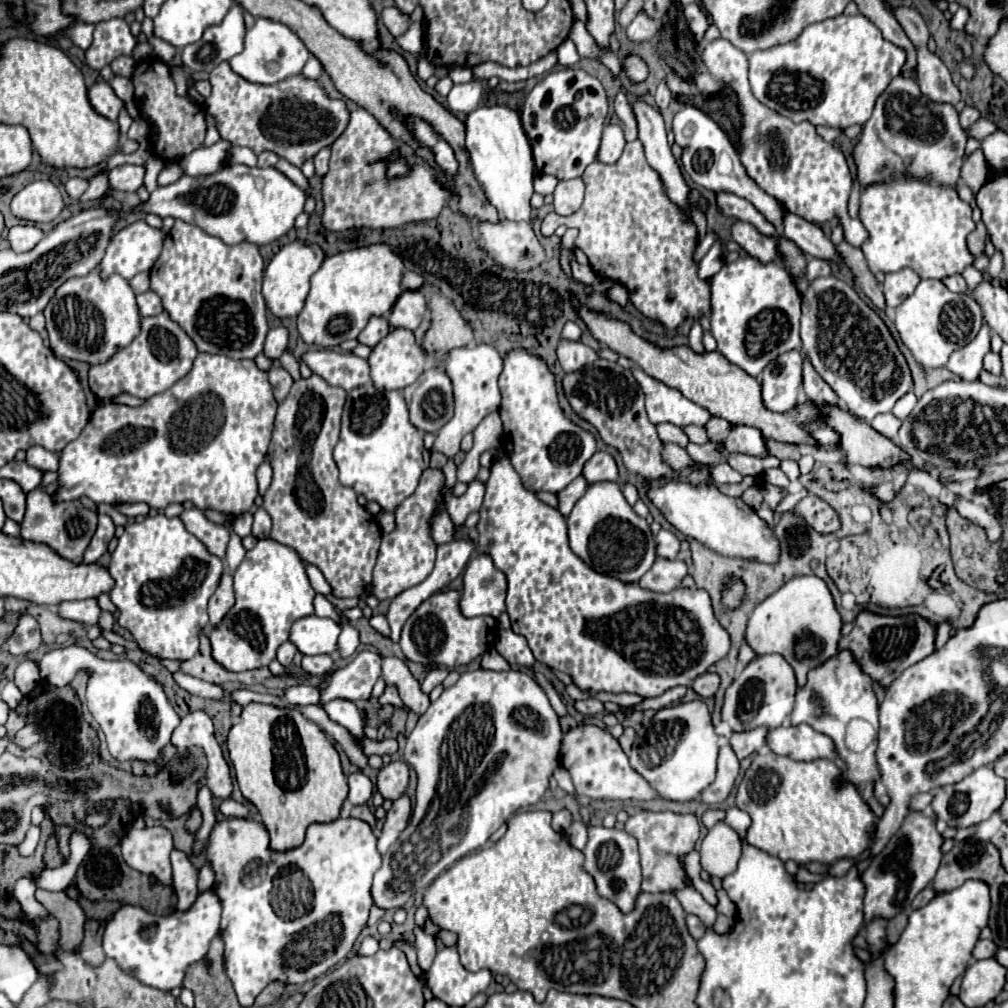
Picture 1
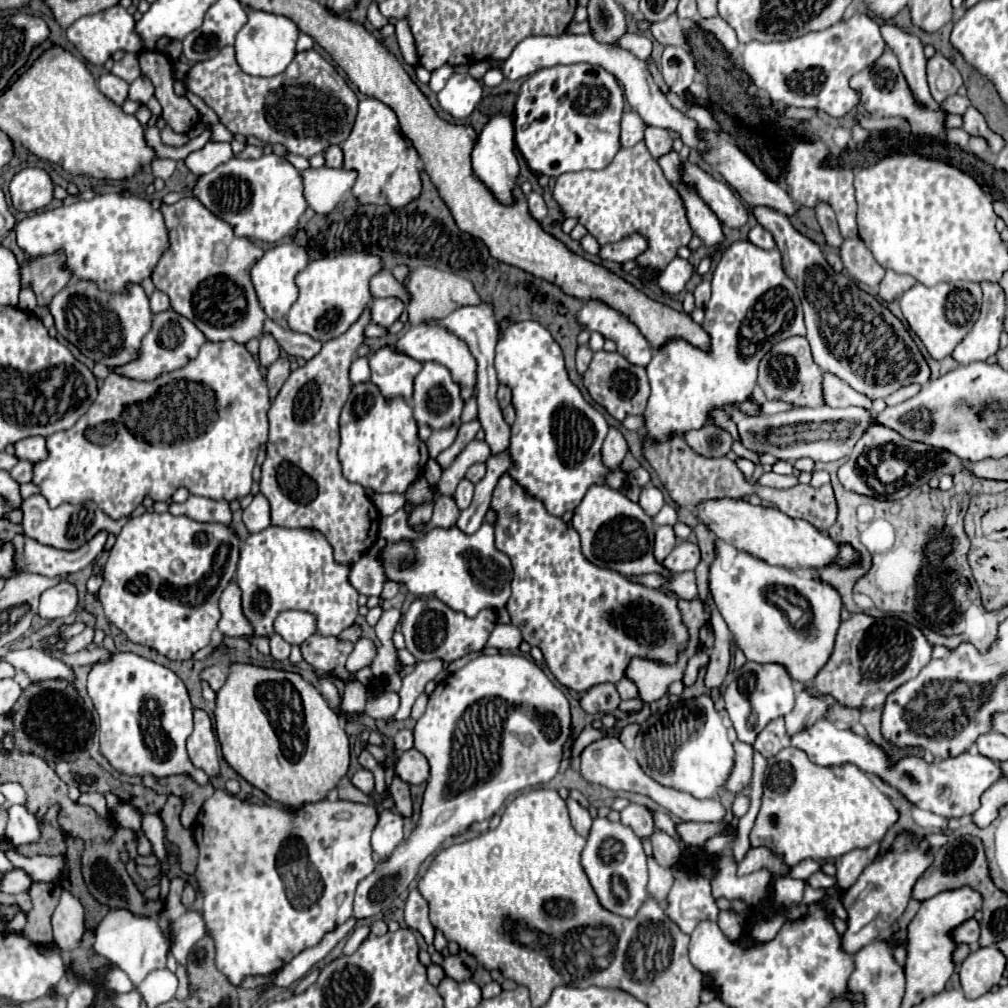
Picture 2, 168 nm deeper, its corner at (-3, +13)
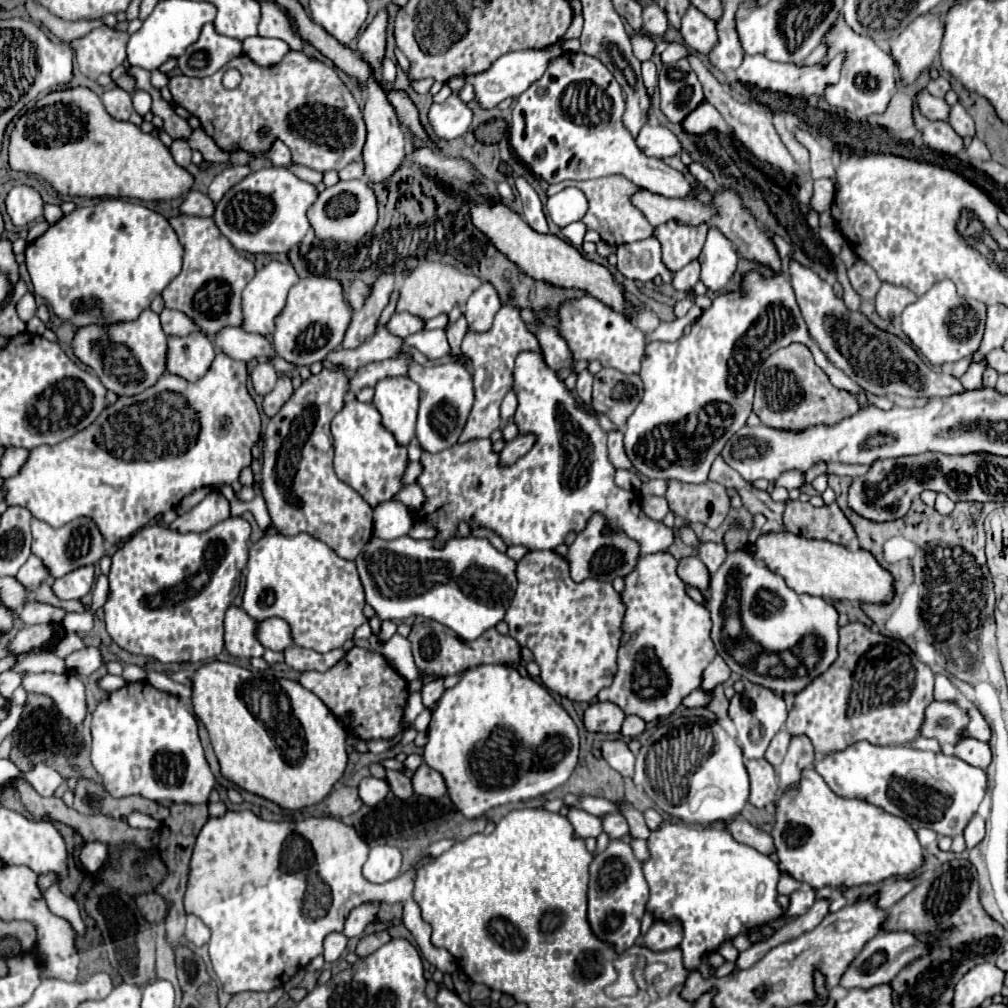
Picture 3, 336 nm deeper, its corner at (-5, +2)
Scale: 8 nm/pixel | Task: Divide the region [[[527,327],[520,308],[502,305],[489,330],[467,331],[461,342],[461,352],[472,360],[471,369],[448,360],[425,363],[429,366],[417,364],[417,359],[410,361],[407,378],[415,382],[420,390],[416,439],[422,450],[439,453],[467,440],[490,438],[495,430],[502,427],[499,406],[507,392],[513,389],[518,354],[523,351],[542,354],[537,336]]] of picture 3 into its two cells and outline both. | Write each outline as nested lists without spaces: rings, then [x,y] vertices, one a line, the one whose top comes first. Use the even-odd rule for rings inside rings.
[[[502,305],[495,314],[491,328],[483,332],[467,331],[461,342],[461,352],[472,360],[471,373],[474,382],[475,401],[468,416],[458,443],[475,438],[490,438],[502,427],[499,406],[507,392],[513,389],[514,369],[518,354],[523,351],[536,351],[542,354],[537,336],[527,328],[522,320],[520,308]]]
[[[416,360],[410,361],[406,373],[407,378],[415,382],[420,390],[416,439],[425,452],[439,453],[458,444],[463,433],[475,401],[473,377],[471,369],[454,361],[425,363],[429,366],[421,366]]]

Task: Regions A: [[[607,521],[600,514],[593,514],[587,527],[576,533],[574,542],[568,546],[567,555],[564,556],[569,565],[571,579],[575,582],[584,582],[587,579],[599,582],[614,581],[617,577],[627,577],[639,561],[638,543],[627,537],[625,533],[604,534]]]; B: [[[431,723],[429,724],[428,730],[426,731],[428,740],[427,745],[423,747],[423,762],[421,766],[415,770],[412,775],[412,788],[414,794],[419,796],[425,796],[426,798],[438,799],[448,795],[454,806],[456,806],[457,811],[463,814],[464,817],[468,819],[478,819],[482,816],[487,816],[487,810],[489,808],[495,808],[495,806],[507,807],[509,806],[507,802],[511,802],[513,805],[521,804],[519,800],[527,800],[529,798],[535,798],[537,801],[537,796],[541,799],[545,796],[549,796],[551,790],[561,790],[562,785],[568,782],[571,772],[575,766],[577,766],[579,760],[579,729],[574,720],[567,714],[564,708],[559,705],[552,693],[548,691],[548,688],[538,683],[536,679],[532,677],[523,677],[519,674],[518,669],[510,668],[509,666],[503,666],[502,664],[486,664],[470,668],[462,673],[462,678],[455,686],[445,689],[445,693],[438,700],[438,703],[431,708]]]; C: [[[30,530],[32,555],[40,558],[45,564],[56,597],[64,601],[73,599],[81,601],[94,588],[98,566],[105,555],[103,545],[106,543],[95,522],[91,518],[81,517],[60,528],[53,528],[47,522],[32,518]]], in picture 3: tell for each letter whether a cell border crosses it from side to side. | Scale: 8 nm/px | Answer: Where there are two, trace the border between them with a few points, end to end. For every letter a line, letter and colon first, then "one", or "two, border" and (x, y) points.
A: one
B: two, border (423, 761), (442, 775), (448, 794)
C: two, border (97, 566), (95, 564), (81, 565), (61, 577), (51, 580)

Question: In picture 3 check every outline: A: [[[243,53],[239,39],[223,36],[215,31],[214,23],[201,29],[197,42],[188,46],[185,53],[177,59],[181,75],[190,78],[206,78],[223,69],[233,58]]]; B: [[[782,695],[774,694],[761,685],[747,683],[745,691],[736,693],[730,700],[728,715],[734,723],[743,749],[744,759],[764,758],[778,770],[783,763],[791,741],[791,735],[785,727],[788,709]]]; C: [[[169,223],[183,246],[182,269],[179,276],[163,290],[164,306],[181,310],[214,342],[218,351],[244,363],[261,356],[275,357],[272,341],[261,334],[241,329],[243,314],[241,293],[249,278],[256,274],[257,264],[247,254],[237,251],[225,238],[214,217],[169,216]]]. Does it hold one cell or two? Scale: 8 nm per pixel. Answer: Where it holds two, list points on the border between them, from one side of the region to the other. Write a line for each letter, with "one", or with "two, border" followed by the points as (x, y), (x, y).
A: one
B: two, border (784, 725), (770, 740), (763, 754), (764, 756)
C: two, border (240, 327), (227, 325), (211, 338)

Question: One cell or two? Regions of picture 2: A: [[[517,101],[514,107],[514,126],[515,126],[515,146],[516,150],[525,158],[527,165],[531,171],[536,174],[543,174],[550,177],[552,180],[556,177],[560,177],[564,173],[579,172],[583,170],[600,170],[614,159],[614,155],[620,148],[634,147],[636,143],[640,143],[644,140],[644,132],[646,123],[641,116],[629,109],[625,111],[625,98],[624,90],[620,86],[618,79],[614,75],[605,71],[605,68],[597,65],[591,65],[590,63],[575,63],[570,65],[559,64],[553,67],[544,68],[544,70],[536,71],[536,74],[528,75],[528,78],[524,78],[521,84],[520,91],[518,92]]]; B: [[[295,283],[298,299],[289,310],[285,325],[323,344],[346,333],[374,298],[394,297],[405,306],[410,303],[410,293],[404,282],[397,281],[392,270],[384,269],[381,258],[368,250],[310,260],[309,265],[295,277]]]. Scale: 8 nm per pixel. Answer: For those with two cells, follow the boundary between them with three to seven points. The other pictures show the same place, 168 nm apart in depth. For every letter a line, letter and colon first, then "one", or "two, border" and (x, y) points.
A: two, border (625, 111), (621, 114), (619, 120), (618, 141), (620, 147)
B: two, border (384, 269), (369, 281), (369, 289), (374, 297)

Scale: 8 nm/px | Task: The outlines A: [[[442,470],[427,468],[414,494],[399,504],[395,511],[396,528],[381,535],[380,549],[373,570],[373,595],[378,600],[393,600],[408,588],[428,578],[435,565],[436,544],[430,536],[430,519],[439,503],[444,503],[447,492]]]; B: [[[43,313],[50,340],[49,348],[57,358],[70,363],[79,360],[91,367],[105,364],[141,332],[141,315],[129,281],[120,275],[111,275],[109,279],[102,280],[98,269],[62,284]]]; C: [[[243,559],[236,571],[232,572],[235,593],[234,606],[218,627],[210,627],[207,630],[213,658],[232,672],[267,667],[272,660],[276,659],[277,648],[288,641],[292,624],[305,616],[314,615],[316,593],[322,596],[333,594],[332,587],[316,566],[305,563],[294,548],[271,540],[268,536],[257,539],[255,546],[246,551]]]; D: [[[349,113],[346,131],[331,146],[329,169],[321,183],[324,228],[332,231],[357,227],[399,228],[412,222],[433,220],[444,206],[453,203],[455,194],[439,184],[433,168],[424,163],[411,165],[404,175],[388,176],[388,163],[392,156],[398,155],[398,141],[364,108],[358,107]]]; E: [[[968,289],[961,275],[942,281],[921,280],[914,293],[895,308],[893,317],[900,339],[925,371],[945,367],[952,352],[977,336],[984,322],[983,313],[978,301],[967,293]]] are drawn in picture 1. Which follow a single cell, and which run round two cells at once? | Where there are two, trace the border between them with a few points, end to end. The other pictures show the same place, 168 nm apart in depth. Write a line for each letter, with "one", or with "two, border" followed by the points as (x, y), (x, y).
A: one
B: one
C: two, border (305, 563), (307, 578), (317, 592)
D: one
E: two, border (940, 281), (950, 290), (954, 289), (958, 292), (966, 293)

